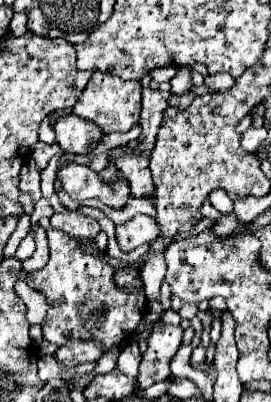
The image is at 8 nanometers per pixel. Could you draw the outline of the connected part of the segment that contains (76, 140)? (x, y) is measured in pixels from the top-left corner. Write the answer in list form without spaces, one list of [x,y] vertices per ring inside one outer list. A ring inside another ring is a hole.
[[[74,113],[60,117],[54,125],[54,131],[56,143],[62,147],[64,153],[70,155],[90,153],[102,137],[102,131],[94,123],[82,121],[80,117],[74,117]]]

